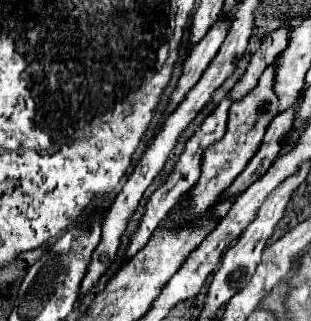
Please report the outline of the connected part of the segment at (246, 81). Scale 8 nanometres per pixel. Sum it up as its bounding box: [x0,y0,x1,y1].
[230,27,292,101]

